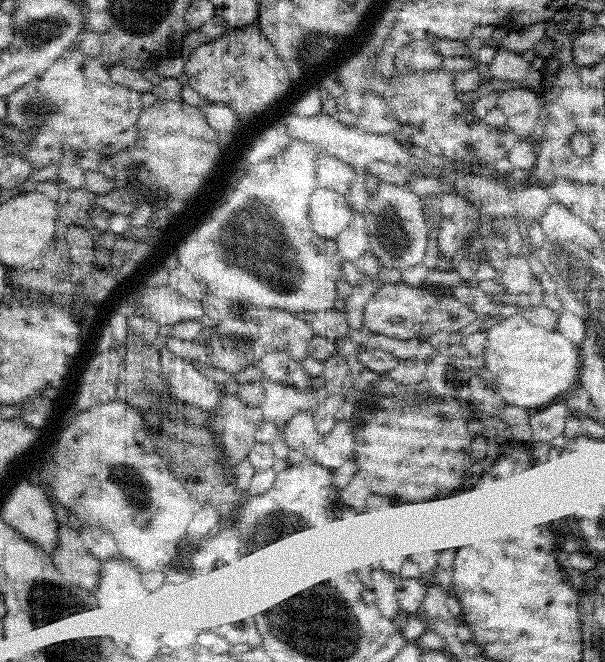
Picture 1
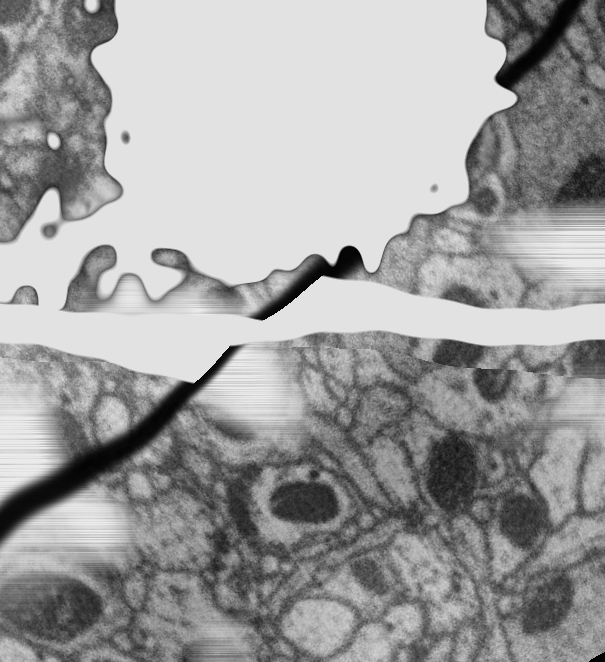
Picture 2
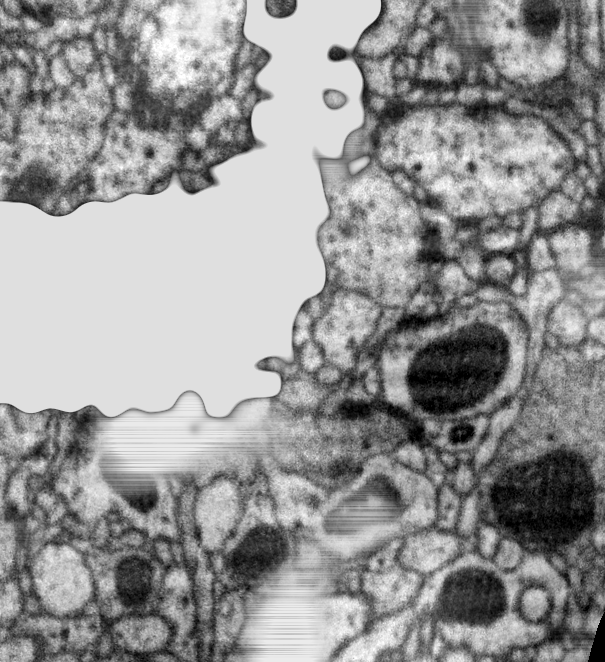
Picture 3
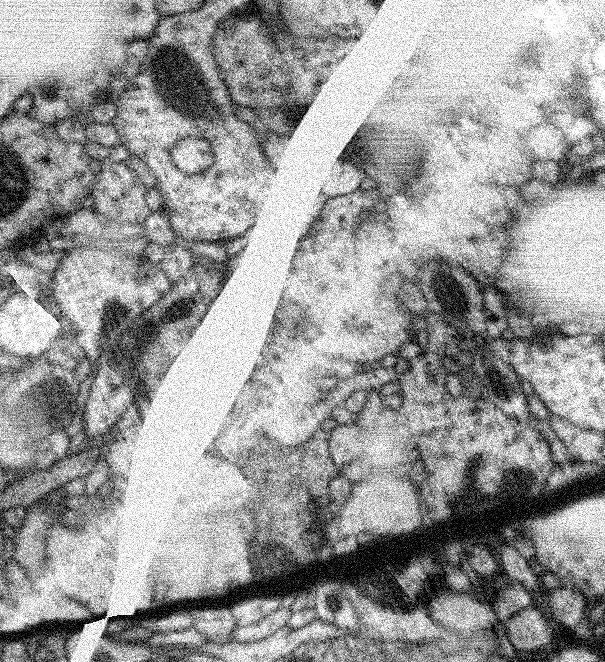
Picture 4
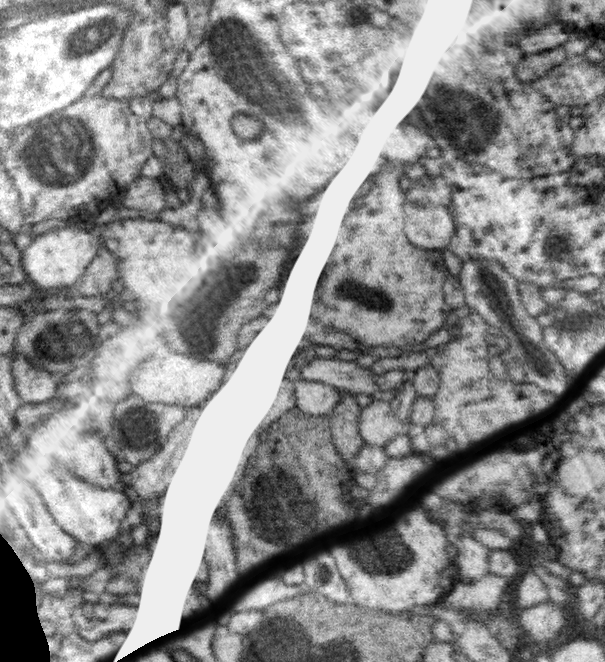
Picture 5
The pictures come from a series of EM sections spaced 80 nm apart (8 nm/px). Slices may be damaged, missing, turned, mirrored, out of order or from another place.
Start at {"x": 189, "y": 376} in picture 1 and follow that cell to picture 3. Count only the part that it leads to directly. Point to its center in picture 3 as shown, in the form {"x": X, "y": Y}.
{"x": 387, "y": 498}

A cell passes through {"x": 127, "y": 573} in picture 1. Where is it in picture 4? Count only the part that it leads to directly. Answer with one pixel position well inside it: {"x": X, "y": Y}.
{"x": 213, "y": 617}

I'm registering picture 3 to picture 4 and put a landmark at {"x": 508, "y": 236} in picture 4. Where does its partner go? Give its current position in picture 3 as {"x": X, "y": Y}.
{"x": 147, "y": 130}

